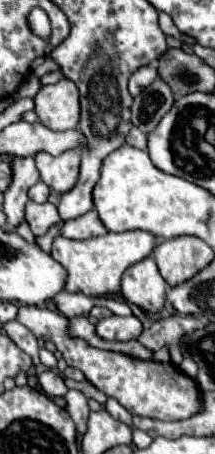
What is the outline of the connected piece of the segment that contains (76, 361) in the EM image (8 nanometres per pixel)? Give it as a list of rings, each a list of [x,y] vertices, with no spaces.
[[[33,305],[19,307],[17,321],[33,331],[35,337],[43,337],[51,343],[55,343],[57,351],[61,351],[63,359],[69,367],[81,369],[97,389],[101,389],[107,397],[117,399],[129,413],[151,417],[151,419],[163,419],[163,421],[177,421],[187,419],[199,411],[199,389],[197,383],[183,375],[179,367],[173,363],[157,363],[157,361],[141,361],[123,353],[111,353],[89,347],[83,339],[73,339],[67,333],[67,319],[51,309],[41,309]]]

